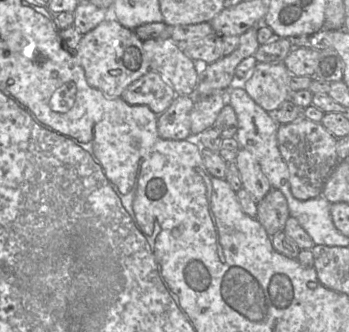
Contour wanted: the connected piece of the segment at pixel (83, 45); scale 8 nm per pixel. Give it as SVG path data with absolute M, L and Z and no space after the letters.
M111 16L82 36L75 55L84 70L87 83L107 97L120 97L130 84L150 70L142 41L133 30Z

